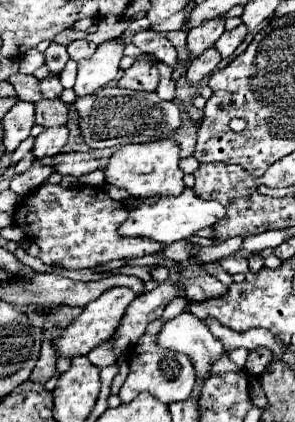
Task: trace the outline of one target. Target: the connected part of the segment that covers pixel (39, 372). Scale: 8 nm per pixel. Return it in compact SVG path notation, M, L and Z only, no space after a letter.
M45 341L43 347L41 347L41 355L39 355L39 361L31 373L31 381L37 381L37 383L45 383L49 381L51 377L57 375L57 369L55 369L55 363L57 363L57 351L53 349L53 341Z

